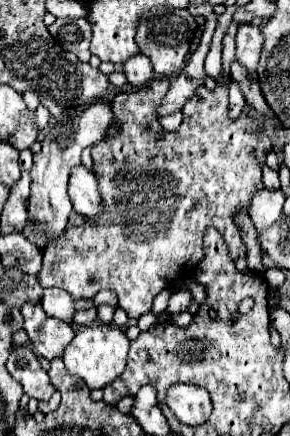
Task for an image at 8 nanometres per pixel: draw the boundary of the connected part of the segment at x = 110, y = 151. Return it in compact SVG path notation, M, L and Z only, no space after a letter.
M233 20L231 26L227 28L225 36L223 36L223 76L221 80L217 82L215 90L207 90L207 88L199 88L199 92L187 102L185 110L183 110L183 124L177 132L167 132L163 130L163 126L159 124L159 120L155 118L155 104L159 104L159 100L163 98L163 94L167 92L167 78L155 78L151 80L151 84L147 84L145 88L133 88L133 90L123 90L123 92L117 92L113 98L111 98L111 112L115 116L115 122L119 122L119 128L117 126L111 126L111 136L107 136L107 140L101 140L99 144L93 144L91 146L91 156L93 156L93 172L99 180L99 190L103 194L103 200L105 200L105 212L99 214L93 222L85 222L83 216L79 214L71 214L69 216L69 224L67 224L67 230L63 236L59 236L57 240L49 242L47 248L43 250L43 268L39 272L39 282L43 288L51 288L51 286L57 286L57 288L63 288L65 292L69 292L73 298L93 298L99 288L109 288L117 294L117 300L119 300L119 306L127 312L129 318L139 318L143 314L147 314L153 306L153 298L165 288L165 282L169 280L175 280L179 278L179 272L189 272L193 270L205 256L205 248L203 248L203 234L205 234L205 228L215 228L227 248L229 248L229 254L231 254L231 260L237 260L237 258L243 258L247 256L247 246L241 238L241 228L237 226L235 222L235 214L239 208L249 208L255 192L259 192L263 186L263 180L261 180L261 168L265 166L265 158L267 158L267 152L271 150L271 138L265 136L261 124L257 120L253 120L251 116L247 116L245 112L231 120L229 118L229 70L231 70L231 64L235 60L235 34L237 34L237 28L239 24Z

